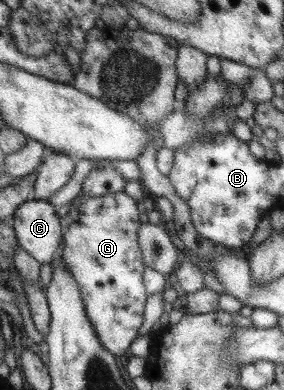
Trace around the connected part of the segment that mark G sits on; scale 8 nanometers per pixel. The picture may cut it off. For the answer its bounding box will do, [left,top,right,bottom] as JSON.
[62,191,148,356]

